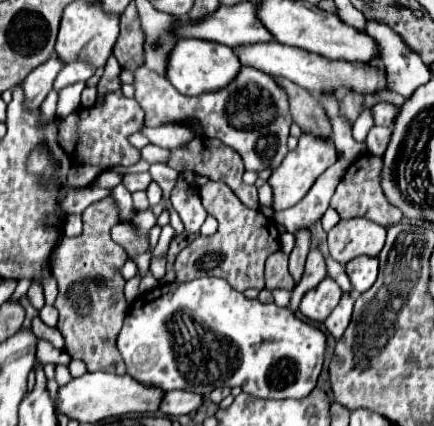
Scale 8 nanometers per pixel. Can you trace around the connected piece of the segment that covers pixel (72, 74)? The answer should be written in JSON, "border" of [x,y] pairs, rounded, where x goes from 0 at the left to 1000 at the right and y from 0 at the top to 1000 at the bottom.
{"border":[[[171,143],[171,148],[157,148],[147,153],[147,162],[134,171],[129,190],[124,190],[124,214],[138,214],[147,209],[152,200],[166,200],[175,190],[198,190],[217,176],[221,157],[203,153],[203,148],[189,148],[189,143]]]}

